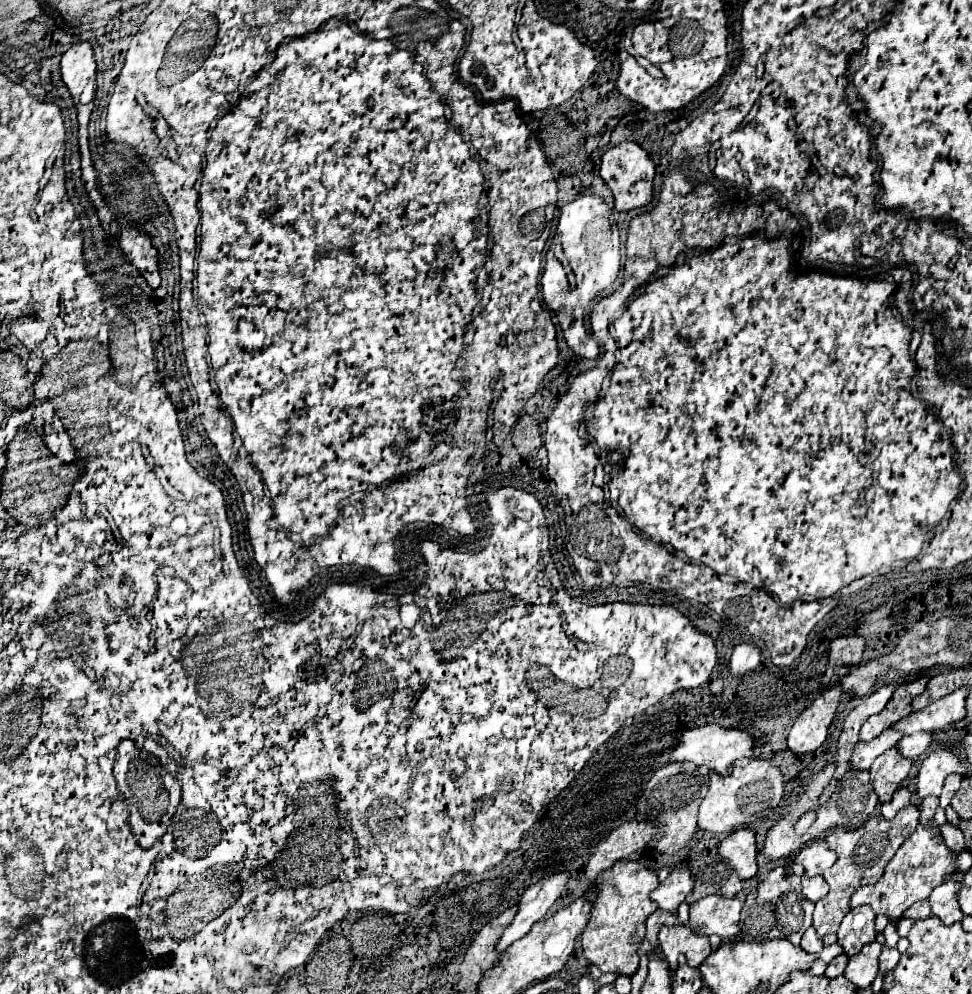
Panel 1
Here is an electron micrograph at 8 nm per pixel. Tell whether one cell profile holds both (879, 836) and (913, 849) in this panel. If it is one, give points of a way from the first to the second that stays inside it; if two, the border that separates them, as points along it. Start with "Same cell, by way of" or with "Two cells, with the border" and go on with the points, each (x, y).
Two cells, with the border (881, 879), (889, 861), (892, 861), (893, 855), (897, 854), (902, 844), (912, 836), (920, 824)

